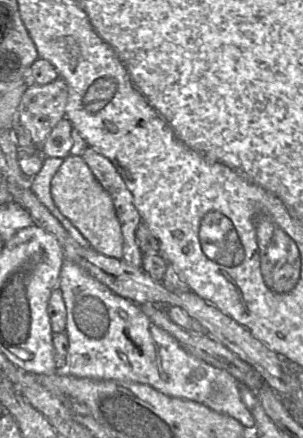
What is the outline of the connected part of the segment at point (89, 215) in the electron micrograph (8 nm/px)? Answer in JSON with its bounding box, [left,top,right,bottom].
[51,155,123,259]

